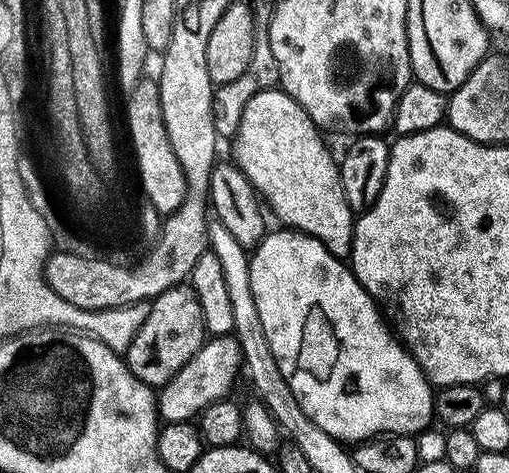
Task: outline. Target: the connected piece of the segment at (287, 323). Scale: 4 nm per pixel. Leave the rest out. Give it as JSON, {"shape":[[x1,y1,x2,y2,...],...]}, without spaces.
{"shape":[[292,229,270,230,258,247,252,248,249,256,251,269,251,293,255,297,255,309,259,309,259,321,263,321,263,333,267,333,267,341,271,345,271,353,275,357,275,365,279,365,279,373,291,385,291,393,295,393,295,401,303,405,303,413,323,429,323,433,331,433,339,442,346,445,364,443,367,439,375,439,378,435,411,435,426,430,434,422,433,396,431,386,416,359,407,350,400,338,391,330,390,324,383,318,383,312,373,298,363,289,360,281,353,276,352,270,342,260,337,259,315,237,305,235]]}

